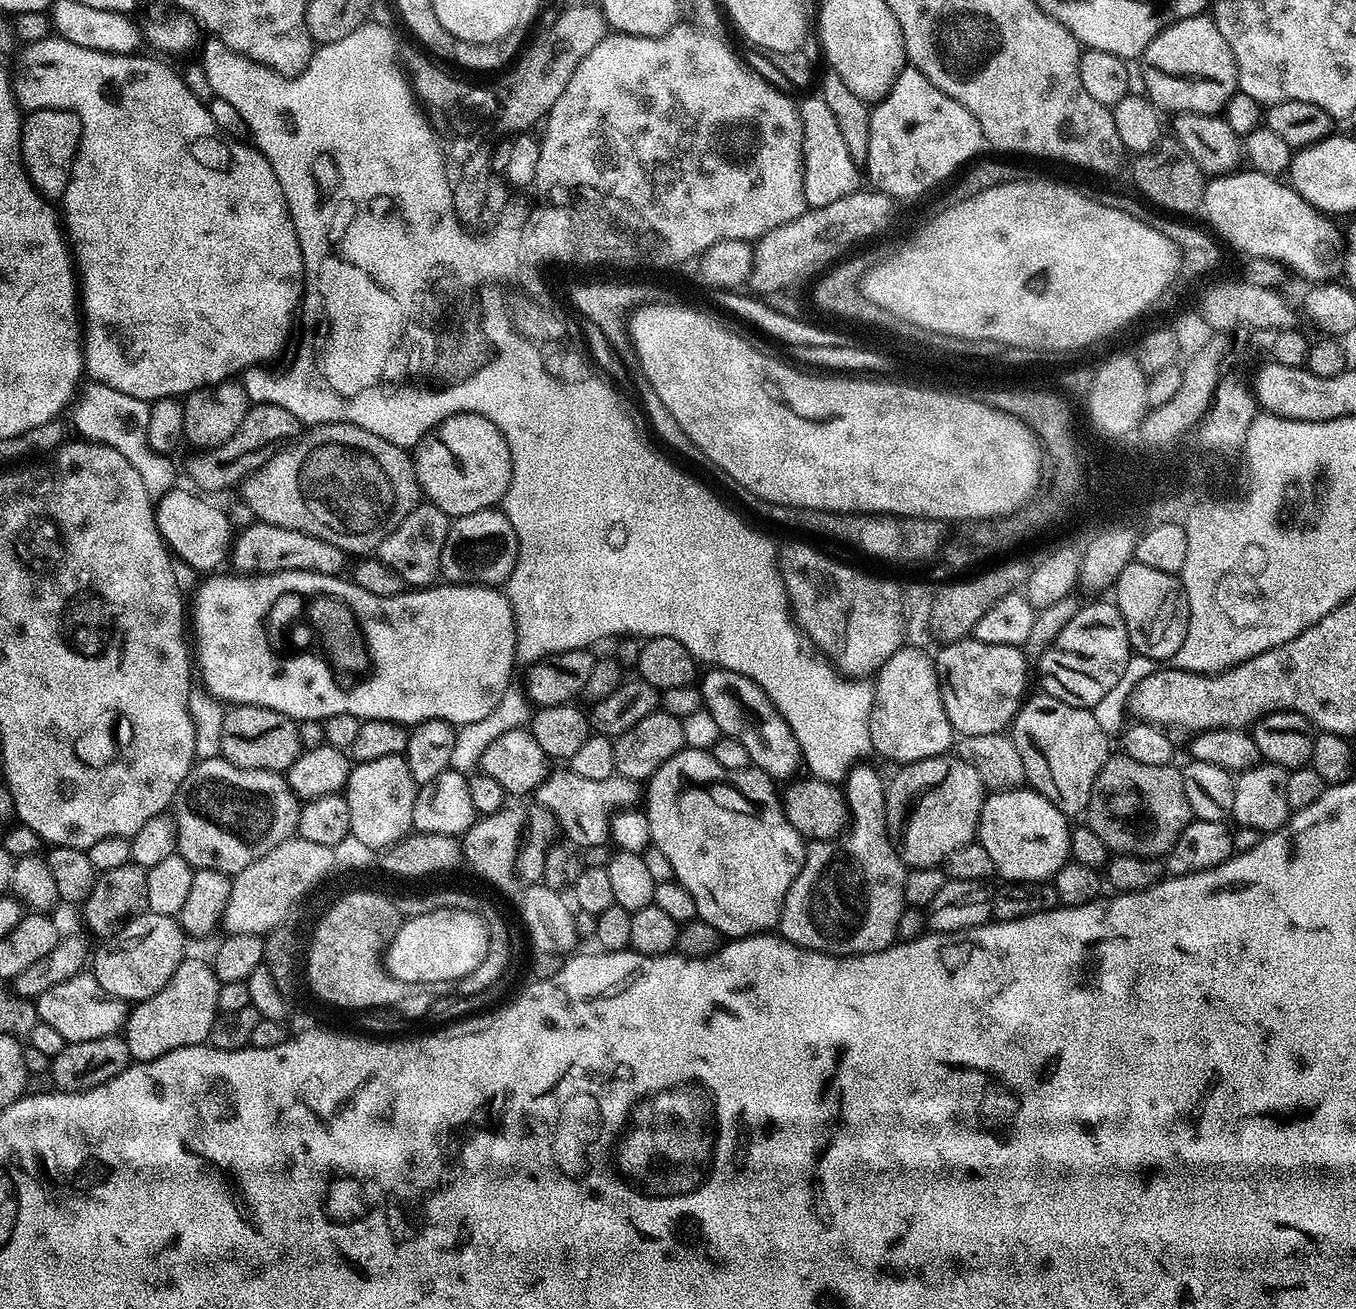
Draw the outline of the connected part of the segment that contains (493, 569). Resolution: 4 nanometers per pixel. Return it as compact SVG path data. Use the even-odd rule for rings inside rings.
M499 507L478 510L474 514L457 516L448 525L446 542L442 546L440 570L445 581L454 584L486 584L489 586L507 585L510 574L518 558L518 538L514 534L514 526L510 526L510 518Z

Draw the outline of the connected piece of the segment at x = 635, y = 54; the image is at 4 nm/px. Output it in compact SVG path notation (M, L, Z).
M687 22L677 23L669 30L665 36L625 36L623 34L609 34L605 36L602 42L598 42L598 46L594 46L594 50L590 50L590 54L586 54L586 58L582 58L582 62L578 66L578 70L570 78L570 82L566 86L566 90L562 90L562 98L558 98L558 102L554 102L552 109L548 111L546 119L543 121L544 136L540 140L540 157L538 158L538 170L536 171L536 181L546 183L566 182L572 184L580 181L582 184L600 184L600 188L608 188L608 192L616 192L616 196L624 196L624 200L632 200L632 204L636 204L636 208L640 208L640 212L644 212L644 216L648 216L648 220L652 220L652 225L660 232L664 232L664 236L668 236L668 244L672 244L672 248L676 248L676 252L693 252L699 257L710 246L714 246L723 240L747 240L755 242L761 236L765 236L770 230L774 230L778 226L782 226L786 222L790 222L794 218L801 216L806 210L804 202L804 139L802 138L802 122L800 121L800 113L797 105L792 104L792 100L788 96L783 96L778 89L772 84L767 84L762 77L756 72L747 72L740 65L740 60L723 44L720 40L715 40L714 35L699 28L692 27Z

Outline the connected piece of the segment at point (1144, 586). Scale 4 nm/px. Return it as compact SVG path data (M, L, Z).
M1133 562L1118 574L1114 591L1114 603L1126 622L1131 651L1148 660L1171 661L1188 629L1188 599L1179 575Z

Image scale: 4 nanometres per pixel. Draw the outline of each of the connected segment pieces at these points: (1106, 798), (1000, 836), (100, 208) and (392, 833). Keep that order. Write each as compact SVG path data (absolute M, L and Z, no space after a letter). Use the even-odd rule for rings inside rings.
M1123 754L1109 755L1094 782L1086 809L1088 828L1106 842L1109 853L1167 857L1174 842L1178 842L1178 834L1194 819L1190 802L1186 802L1182 771L1176 767L1175 763L1149 766Z
M1028 786L1007 788L1005 792L985 795L978 842L990 854L1001 881L1051 881L1063 864L1069 863L1069 817L1063 816L1042 793Z
M56 34L27 45L24 51L20 58L20 73L14 76L14 95L21 109L68 110L81 119L80 144L62 197L62 208L64 204L66 234L74 251L78 280L82 285L84 365L87 373L92 374L91 379L139 400L151 402L183 398L194 390L220 384L253 366L263 365L271 356L278 355L288 340L292 315L302 304L304 259L294 222L288 216L286 194L282 194L282 186L278 186L278 178L270 162L266 162L264 155L251 143L240 144L244 142L236 138L225 139L210 118L205 101L200 101L184 85L183 78L160 60L151 60L145 54L115 56L109 52L86 50Z
M403 756L377 758L374 762L356 764L348 773L346 785L351 834L377 850L396 844L413 831L412 815L417 787Z

